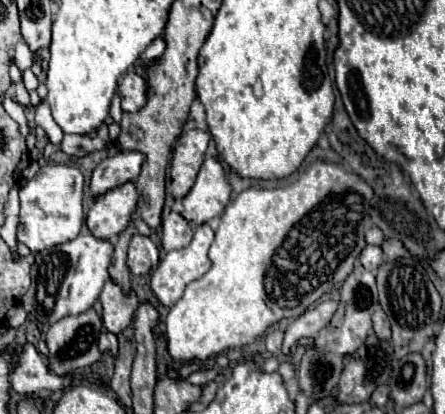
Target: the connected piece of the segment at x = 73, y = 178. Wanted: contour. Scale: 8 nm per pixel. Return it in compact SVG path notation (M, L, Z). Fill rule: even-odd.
M46 164L40 172L20 188L20 224L26 234L18 234L18 242L32 252L74 240L84 222L82 210L84 176L76 166Z

